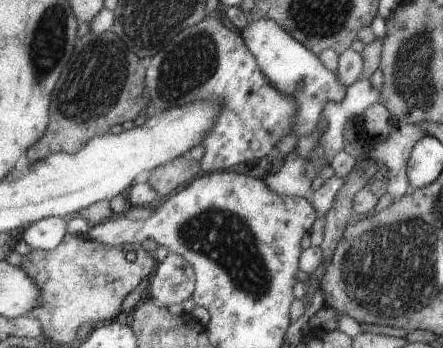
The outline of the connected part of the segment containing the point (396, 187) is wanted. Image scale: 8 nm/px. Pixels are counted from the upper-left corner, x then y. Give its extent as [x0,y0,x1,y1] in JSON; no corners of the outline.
[370,120,426,199]

